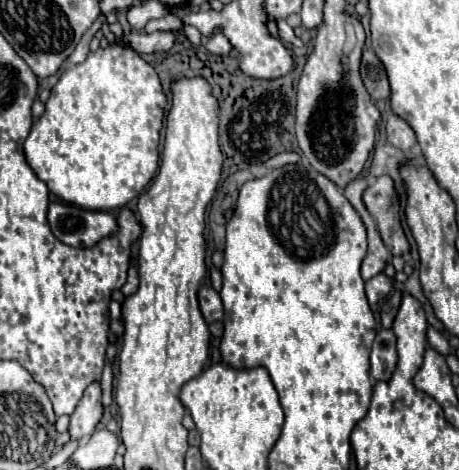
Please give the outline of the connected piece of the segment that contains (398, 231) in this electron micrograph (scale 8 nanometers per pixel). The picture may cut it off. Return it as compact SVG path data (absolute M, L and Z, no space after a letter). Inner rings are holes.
M379 176L363 192L363 204L367 212L377 222L381 238L393 256L403 256L409 252L409 242L399 218L399 196L391 176Z

